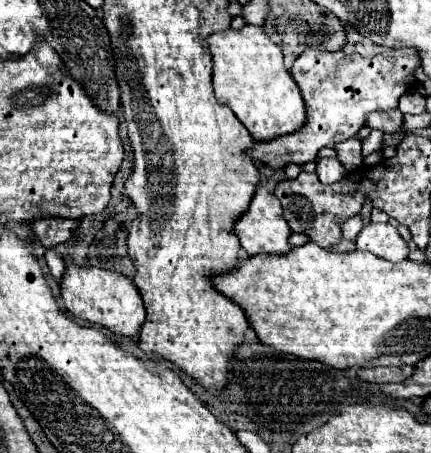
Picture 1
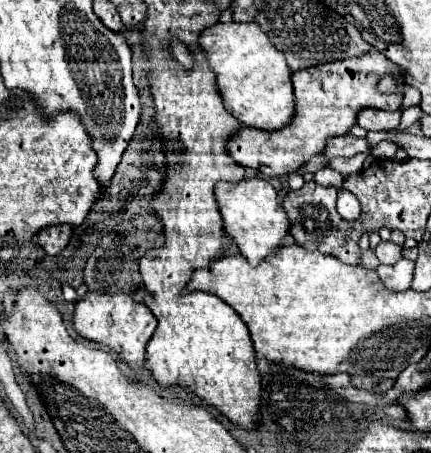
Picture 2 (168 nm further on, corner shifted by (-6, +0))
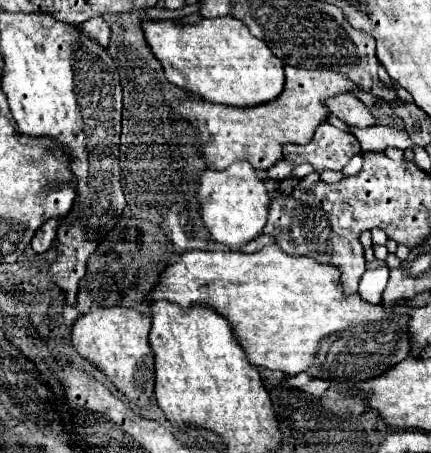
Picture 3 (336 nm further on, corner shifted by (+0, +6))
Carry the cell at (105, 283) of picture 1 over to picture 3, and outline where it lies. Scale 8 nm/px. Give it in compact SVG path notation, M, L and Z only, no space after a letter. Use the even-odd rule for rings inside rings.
M92 307L86 315L80 315L72 325L72 343L76 351L102 369L116 389L128 399L136 401L136 407L150 403L154 393L154 357L148 345L150 317L138 309L128 307Z

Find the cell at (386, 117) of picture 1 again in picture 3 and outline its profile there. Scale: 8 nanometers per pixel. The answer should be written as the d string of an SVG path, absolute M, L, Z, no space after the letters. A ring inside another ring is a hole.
M352 93L336 95L336 97L328 99L328 109L338 119L346 121L350 127L372 127L372 125L376 125L376 119L370 113L370 109Z

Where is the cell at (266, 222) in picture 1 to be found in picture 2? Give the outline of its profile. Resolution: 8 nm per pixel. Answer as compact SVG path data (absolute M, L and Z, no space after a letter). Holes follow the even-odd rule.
M250 177L240 183L220 181L214 193L224 221L224 231L234 239L240 253L252 265L256 265L258 261L266 259L270 253L276 253L280 249L280 241L288 233L288 219L286 219L286 211L278 201L274 187L268 181L260 177Z

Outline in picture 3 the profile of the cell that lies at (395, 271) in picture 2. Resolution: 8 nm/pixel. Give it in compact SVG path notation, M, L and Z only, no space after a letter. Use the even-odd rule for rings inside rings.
M386 265L366 269L362 279L360 279L360 287L358 287L358 293L362 295L362 299L366 299L370 303L380 303L382 301L382 289L388 283L388 273L390 273L390 269Z

